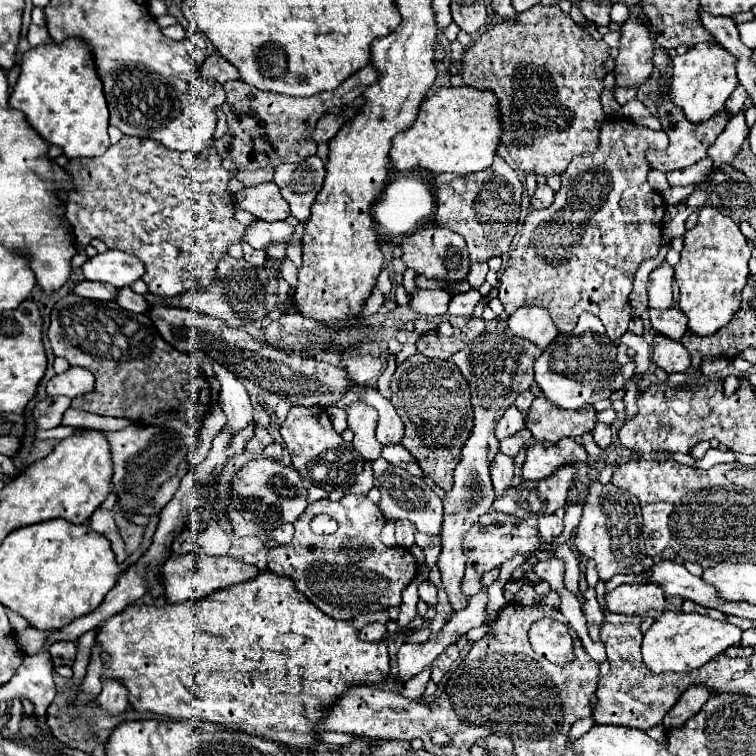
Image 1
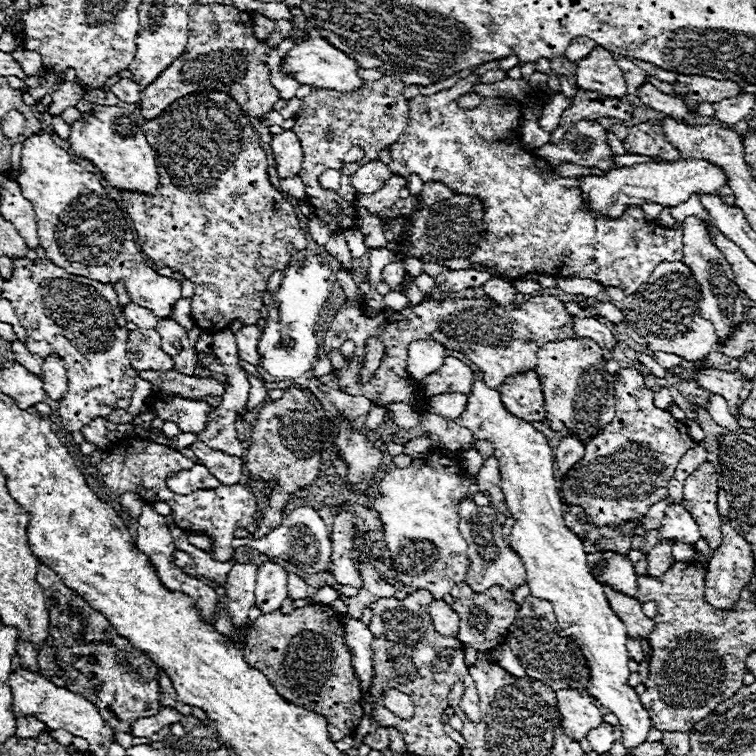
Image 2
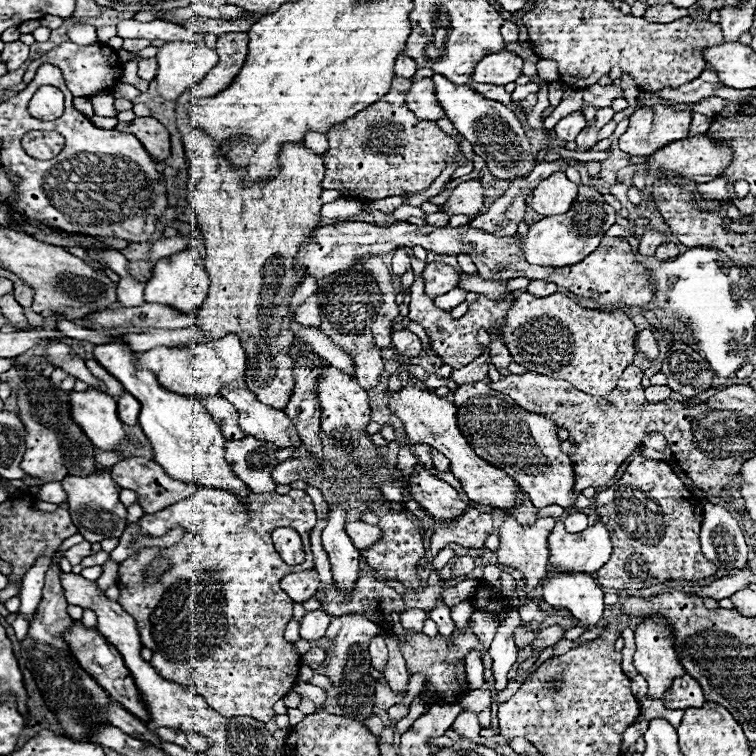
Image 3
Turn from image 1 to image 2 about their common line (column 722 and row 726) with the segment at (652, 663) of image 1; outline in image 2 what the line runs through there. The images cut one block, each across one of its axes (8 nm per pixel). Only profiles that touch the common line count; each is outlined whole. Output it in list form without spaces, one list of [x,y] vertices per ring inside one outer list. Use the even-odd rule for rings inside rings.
[[[480,378],[474,380],[468,394],[468,404],[456,418],[456,424],[472,430],[476,440],[490,440],[494,444],[494,456],[500,460],[500,486],[506,494],[506,508],[514,518],[510,546],[518,552],[526,568],[530,596],[548,600],[554,608],[560,628],[580,646],[590,666],[588,694],[618,716],[624,734],[622,744],[626,748],[642,744],[648,730],[652,728],[652,722],[634,688],[626,684],[630,676],[626,626],[612,612],[604,596],[604,586],[590,574],[582,540],[564,524],[564,502],[558,494],[554,456],[546,436],[530,422],[512,416],[502,404],[500,392],[486,386],[486,382]]]

